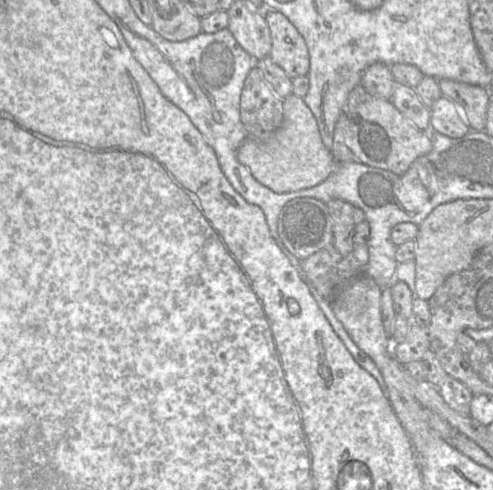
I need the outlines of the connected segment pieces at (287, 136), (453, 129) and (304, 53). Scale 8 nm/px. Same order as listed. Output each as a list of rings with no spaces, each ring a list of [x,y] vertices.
[[[292,93],[286,97],[283,100],[283,111],[284,111],[284,119],[282,122],[281,127],[268,139],[265,141],[258,141],[255,139],[251,138],[246,138],[241,145],[239,146],[237,150],[237,159],[238,161],[243,164],[245,167],[249,169],[251,174],[254,176],[254,178],[260,182],[262,185],[266,186],[270,190],[276,192],[276,193],[286,193],[286,192],[295,192],[295,191],[300,191],[300,190],[305,190],[311,187],[314,187],[320,183],[322,183],[324,180],[326,180],[336,169],[336,161],[334,160],[331,150],[328,150],[321,139],[321,135],[319,132],[318,124],[317,121],[307,106],[307,104],[304,102],[303,98],[300,98],[298,96],[293,95]]]
[[[441,96],[430,109],[430,129],[450,138],[462,138],[471,130],[460,109]]]
[[[268,11],[265,15],[271,33],[270,57],[290,79],[308,75],[309,52],[304,38],[278,11]]]

